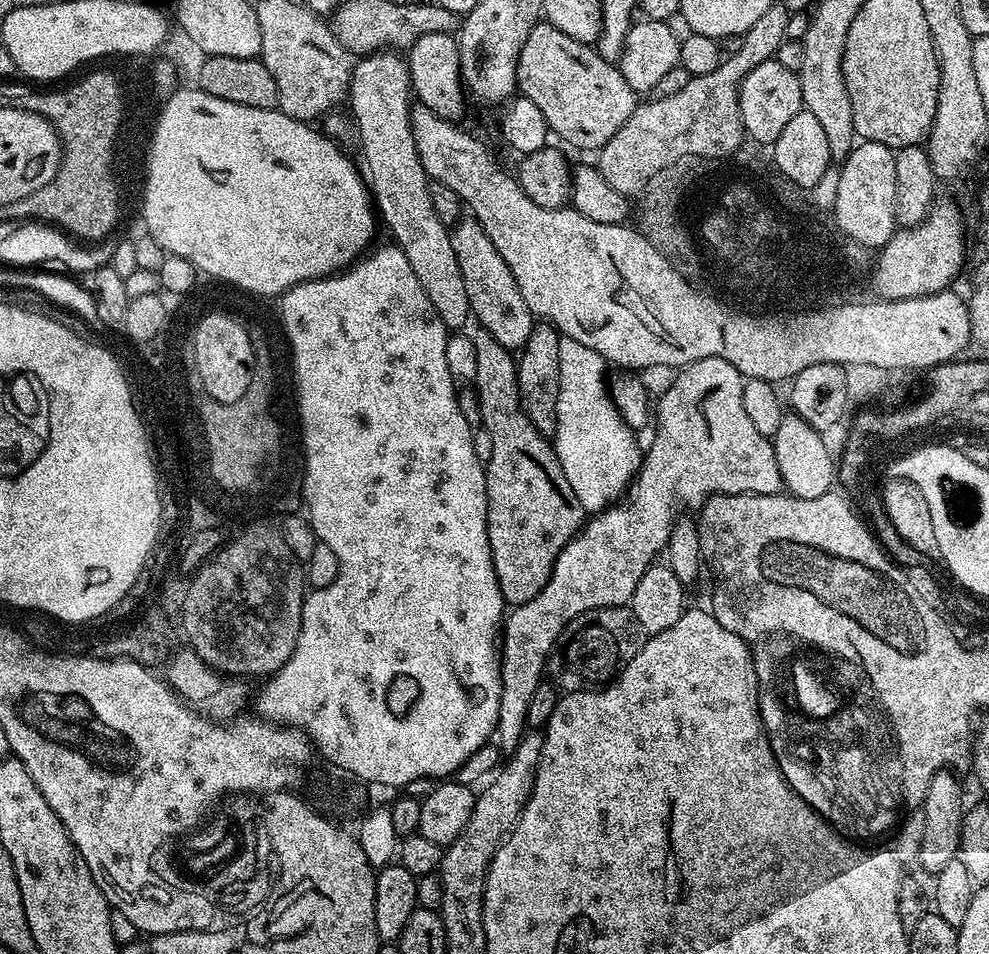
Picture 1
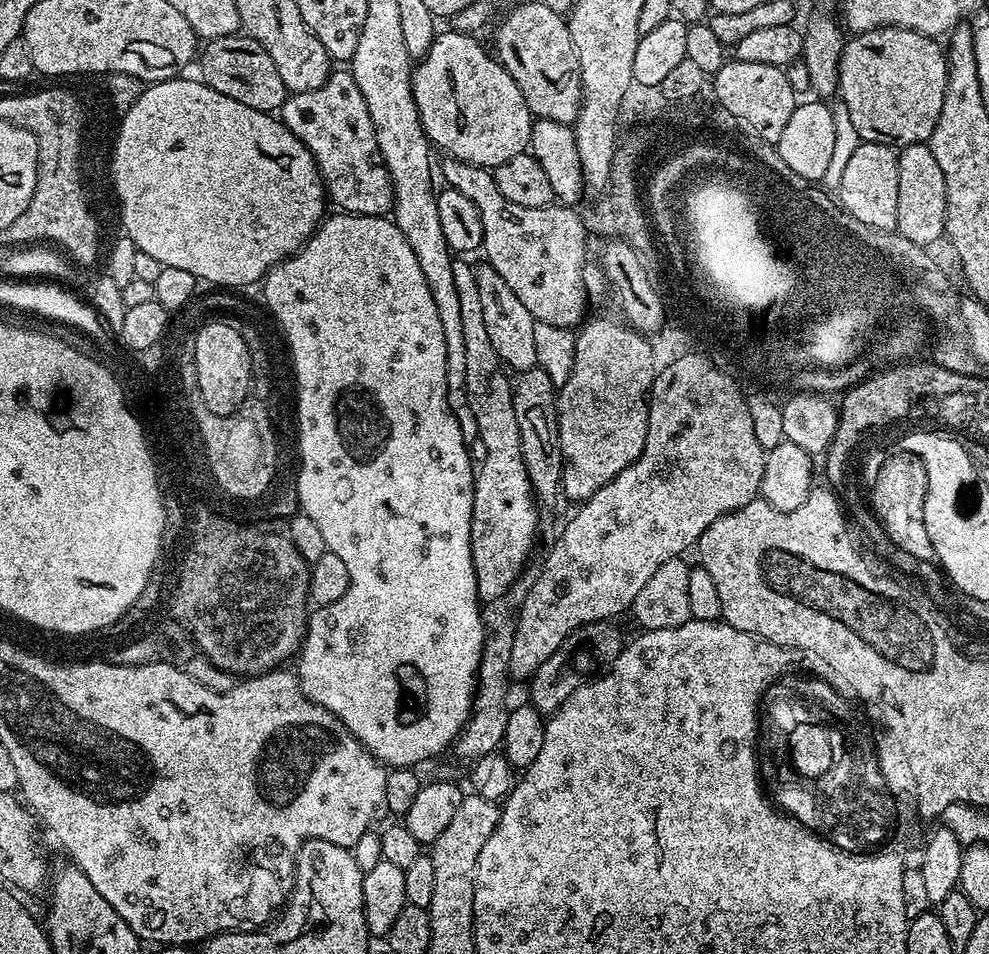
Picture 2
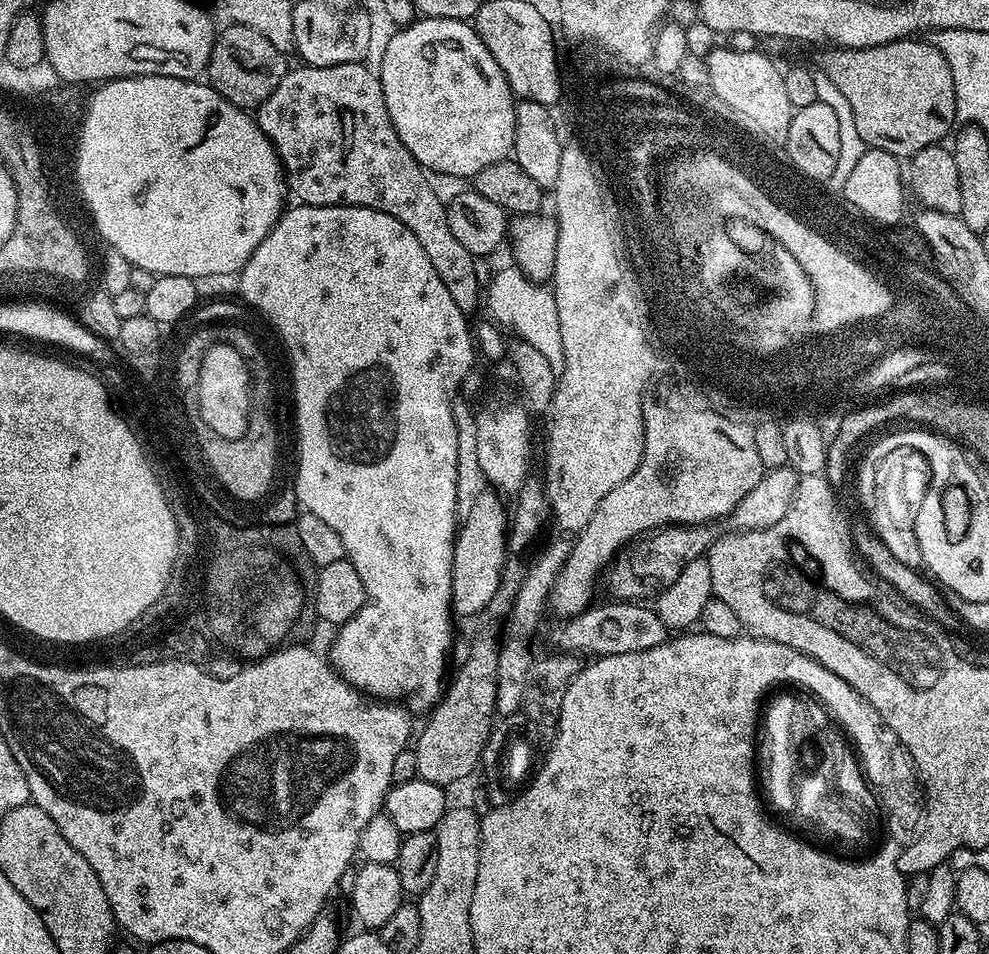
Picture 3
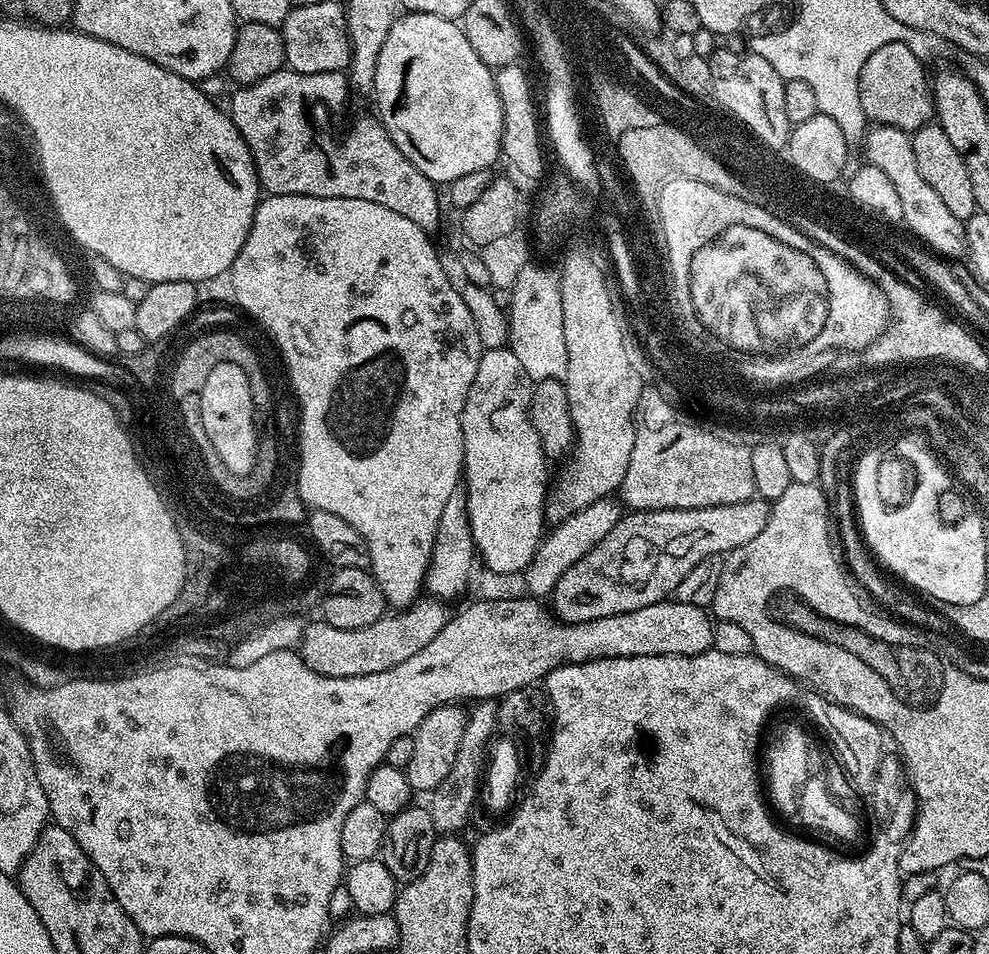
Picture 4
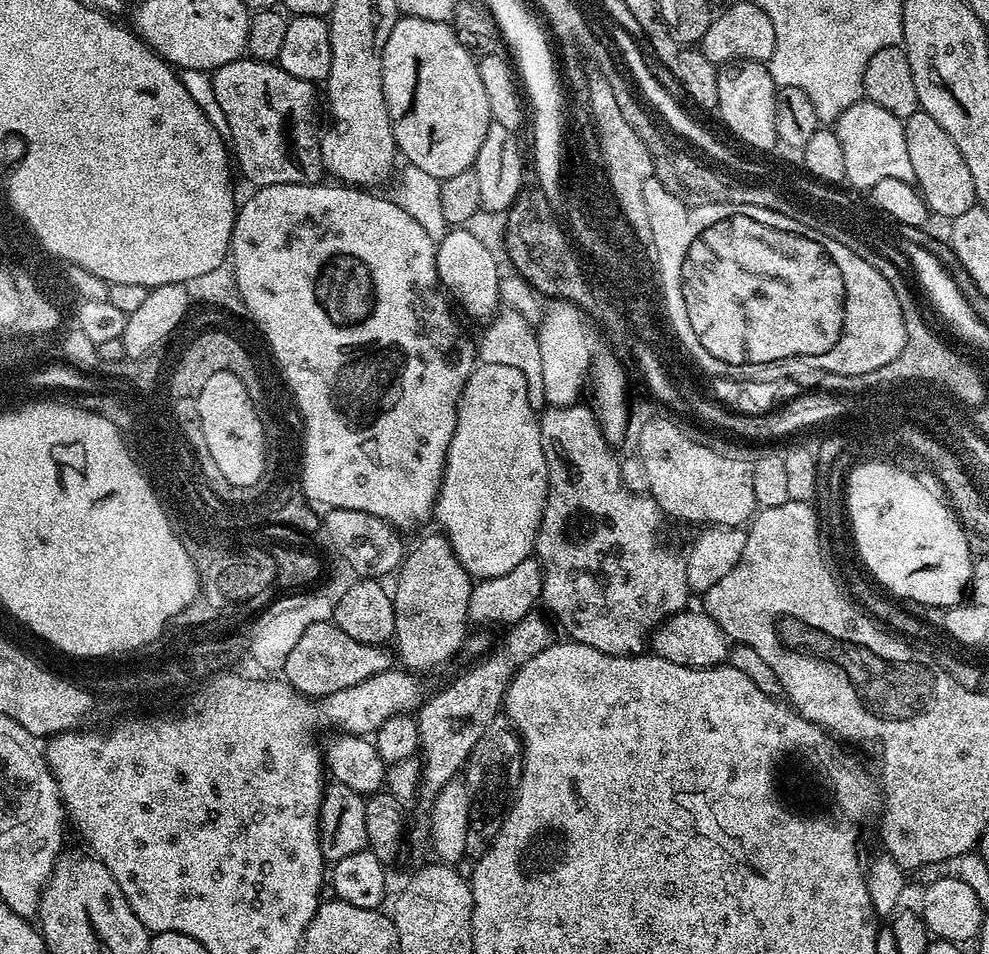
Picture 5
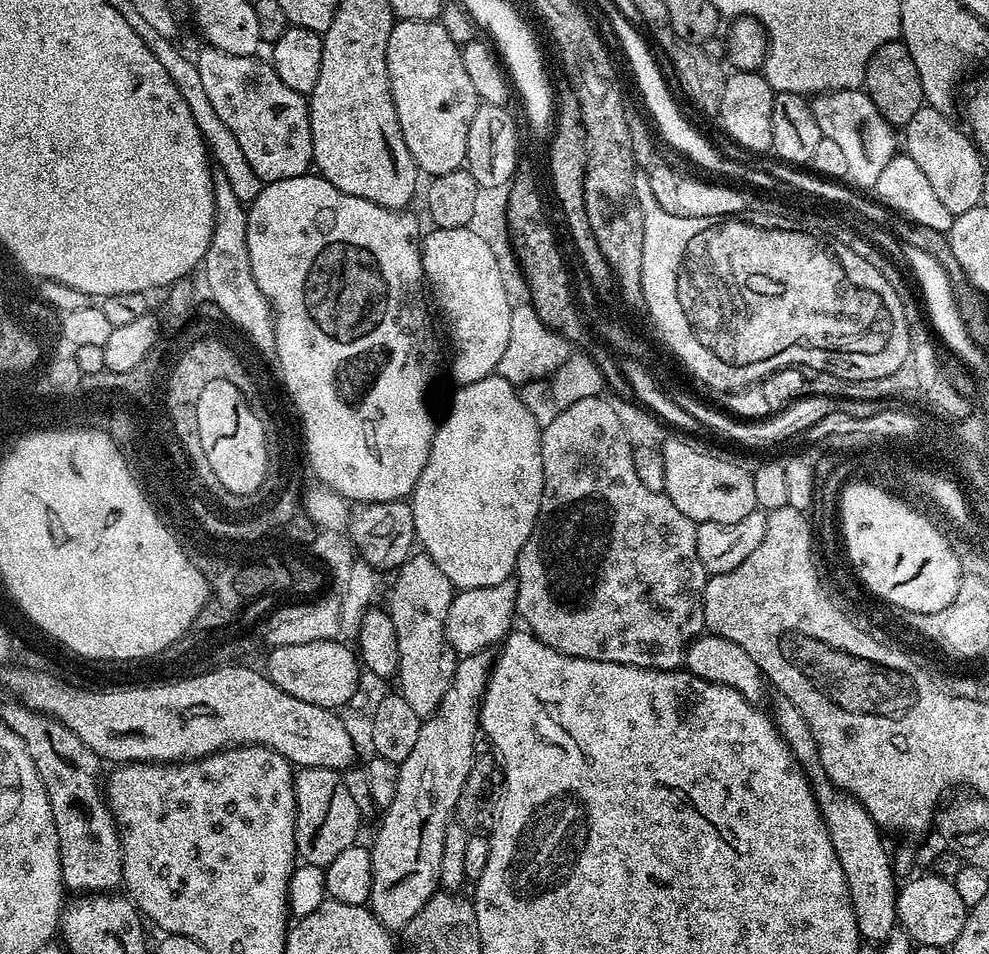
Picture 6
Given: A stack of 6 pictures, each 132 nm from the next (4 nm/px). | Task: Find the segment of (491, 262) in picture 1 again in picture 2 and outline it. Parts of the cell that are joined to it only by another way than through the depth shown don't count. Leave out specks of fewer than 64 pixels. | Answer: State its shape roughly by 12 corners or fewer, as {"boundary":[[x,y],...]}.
{"boundary":[[486,262],[475,271],[501,364],[537,367],[537,320]]}

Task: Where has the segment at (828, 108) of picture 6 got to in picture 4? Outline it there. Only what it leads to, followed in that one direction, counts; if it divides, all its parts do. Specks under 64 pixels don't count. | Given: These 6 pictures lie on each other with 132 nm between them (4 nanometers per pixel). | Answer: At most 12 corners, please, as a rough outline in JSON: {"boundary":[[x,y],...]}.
{"boundary":[[872,126],[863,159],[890,178],[903,227],[936,256],[963,257],[964,221],[922,179],[909,133]]}

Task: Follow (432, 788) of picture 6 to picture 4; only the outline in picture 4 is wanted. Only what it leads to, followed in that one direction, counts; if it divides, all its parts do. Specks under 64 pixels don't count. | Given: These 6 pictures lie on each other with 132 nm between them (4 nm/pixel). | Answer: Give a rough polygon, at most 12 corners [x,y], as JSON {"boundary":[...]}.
{"boundary":[[769,501],[629,511],[558,578],[577,624],[669,599],[766,526]]}

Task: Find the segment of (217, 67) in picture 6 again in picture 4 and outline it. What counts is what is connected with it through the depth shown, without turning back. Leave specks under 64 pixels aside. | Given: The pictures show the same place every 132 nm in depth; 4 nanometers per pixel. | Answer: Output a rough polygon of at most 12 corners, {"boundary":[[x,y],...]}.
{"boundary":[[285,66],[230,115],[269,196],[362,198],[429,234],[432,183],[375,115],[340,144],[307,100],[340,108],[344,72]]}

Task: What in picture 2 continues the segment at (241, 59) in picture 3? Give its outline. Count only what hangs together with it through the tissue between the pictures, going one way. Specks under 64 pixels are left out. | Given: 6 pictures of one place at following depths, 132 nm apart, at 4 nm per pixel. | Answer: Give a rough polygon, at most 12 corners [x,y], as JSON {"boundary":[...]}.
{"boundary":[[247,34],[207,41],[206,86],[276,114],[290,95]]}

